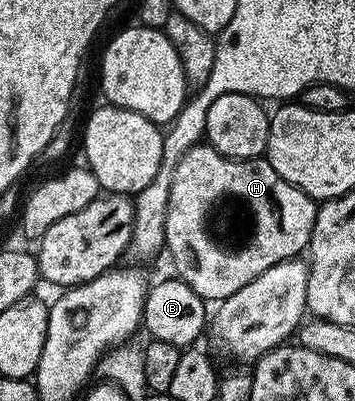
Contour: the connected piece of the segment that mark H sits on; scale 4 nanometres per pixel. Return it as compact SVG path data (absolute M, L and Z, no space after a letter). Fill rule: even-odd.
M205 142L197 143L180 157L172 173L172 189L168 193L168 213L164 233L164 251L174 262L177 278L184 280L200 298L221 301L232 297L236 289L244 289L248 281L256 281L264 269L280 265L280 261L299 258L309 248L312 225L319 204L296 185L284 181L269 159L229 159Z

